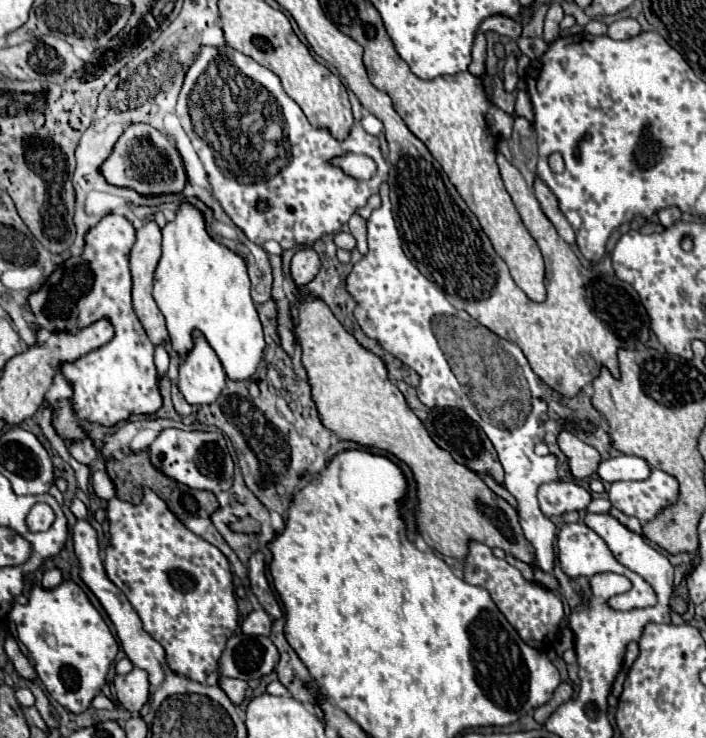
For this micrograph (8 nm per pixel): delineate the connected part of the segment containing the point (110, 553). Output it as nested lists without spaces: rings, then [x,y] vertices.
[[[147,493],[139,505],[125,503],[113,497],[107,505],[109,519],[109,547],[105,551],[105,573],[107,577],[125,593],[133,609],[137,611],[143,629],[163,645],[165,661],[173,673],[185,675],[197,683],[207,679],[207,673],[217,669],[219,655],[225,649],[227,639],[237,631],[239,613],[237,601],[231,583],[231,567],[227,557],[203,537],[197,537],[193,531],[179,521],[167,503],[159,499],[155,493]]]

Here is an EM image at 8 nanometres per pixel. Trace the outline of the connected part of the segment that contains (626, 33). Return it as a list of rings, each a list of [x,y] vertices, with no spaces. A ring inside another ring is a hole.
[[[619,19],[609,25],[607,35],[611,39],[629,39],[629,37],[635,37],[639,31],[641,31],[641,27],[635,19]]]

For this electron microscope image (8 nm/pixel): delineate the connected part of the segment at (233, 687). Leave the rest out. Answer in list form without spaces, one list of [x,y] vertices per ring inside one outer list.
[[[223,677],[223,679],[219,681],[219,687],[225,691],[225,695],[231,699],[233,705],[241,705],[241,701],[243,701],[243,697],[245,697],[245,689],[247,689],[247,683],[245,683],[245,681]]]

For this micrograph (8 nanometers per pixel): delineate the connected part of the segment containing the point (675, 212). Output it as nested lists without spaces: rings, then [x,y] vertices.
[[[677,207],[661,209],[657,215],[659,215],[659,221],[661,221],[663,227],[671,227],[673,223],[677,223],[677,219],[681,219],[681,211]]]

